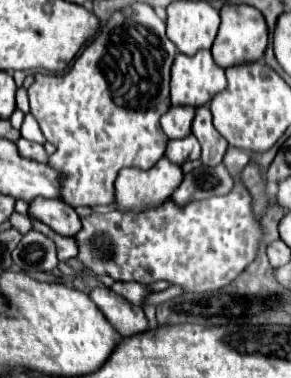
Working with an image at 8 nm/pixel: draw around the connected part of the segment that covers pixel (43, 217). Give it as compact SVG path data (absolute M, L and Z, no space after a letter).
M36 198L30 204L28 214L34 216L36 220L44 222L46 226L50 226L60 236L74 236L82 228L80 218L74 212L74 208L58 198L54 198L54 200Z

